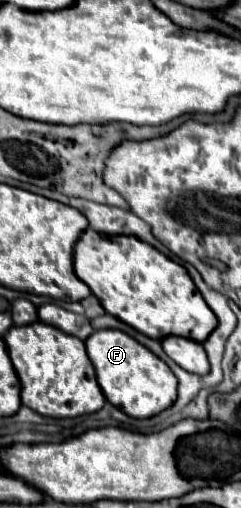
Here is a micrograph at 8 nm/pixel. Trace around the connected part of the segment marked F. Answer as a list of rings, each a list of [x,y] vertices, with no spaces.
[[[116,329],[94,331],[86,339],[88,357],[96,369],[96,379],[100,383],[106,399],[130,417],[146,419],[168,409],[176,399],[176,377],[168,365],[156,357],[150,349],[140,345],[130,335]]]

